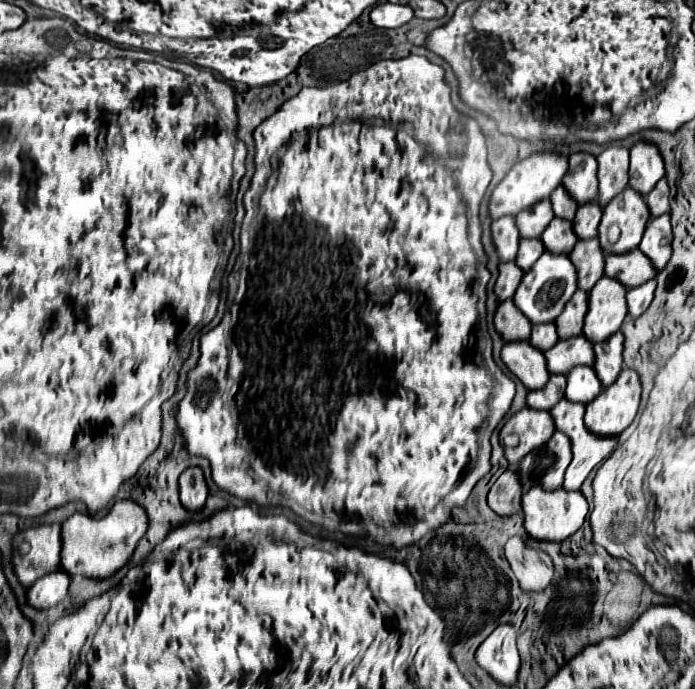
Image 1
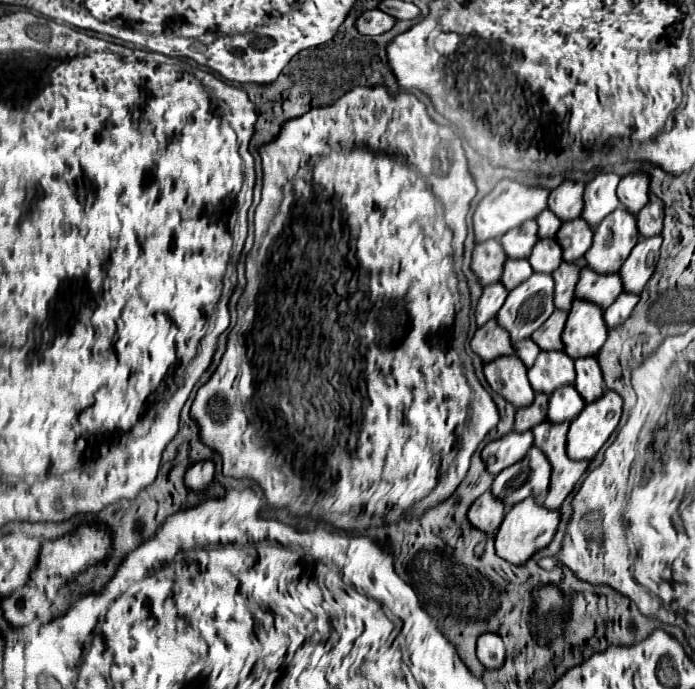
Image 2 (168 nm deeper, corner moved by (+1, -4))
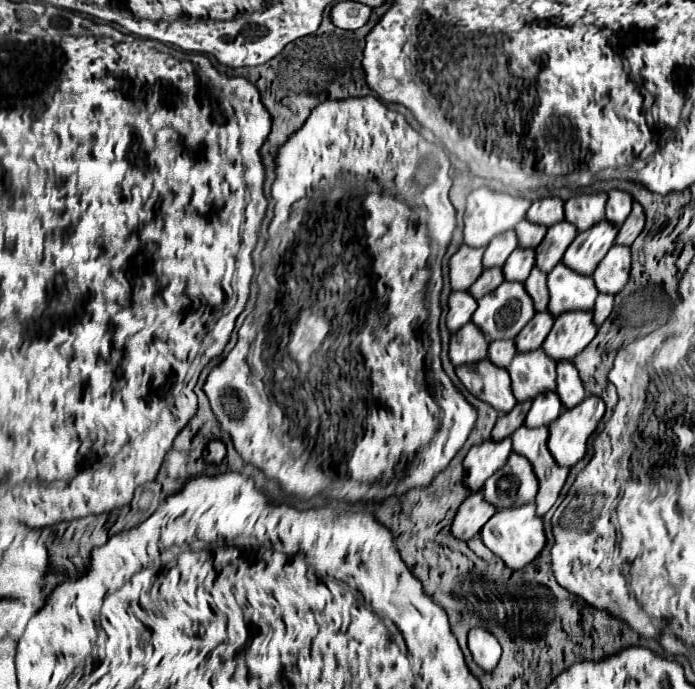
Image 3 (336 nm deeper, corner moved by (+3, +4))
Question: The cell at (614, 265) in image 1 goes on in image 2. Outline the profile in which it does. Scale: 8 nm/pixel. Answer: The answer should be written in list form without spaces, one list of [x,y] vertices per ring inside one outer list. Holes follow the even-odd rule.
[[[585,266],[581,270],[581,278],[579,278],[575,296],[583,300],[591,300],[599,304],[601,308],[607,308],[617,300],[621,292],[623,292],[623,280],[619,280],[619,272],[597,274],[595,270]]]

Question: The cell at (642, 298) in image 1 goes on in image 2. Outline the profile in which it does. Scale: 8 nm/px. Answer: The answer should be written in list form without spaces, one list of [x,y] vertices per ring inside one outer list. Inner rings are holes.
[[[623,292],[609,308],[605,308],[605,322],[607,322],[607,326],[615,328],[615,326],[623,324],[633,314],[637,304],[639,304],[639,294]]]

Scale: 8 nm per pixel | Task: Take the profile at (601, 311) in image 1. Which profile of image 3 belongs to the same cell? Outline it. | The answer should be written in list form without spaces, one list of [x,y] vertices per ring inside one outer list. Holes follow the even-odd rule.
[[[565,312],[555,318],[555,324],[545,338],[543,350],[553,356],[553,360],[575,358],[597,334],[591,312]]]

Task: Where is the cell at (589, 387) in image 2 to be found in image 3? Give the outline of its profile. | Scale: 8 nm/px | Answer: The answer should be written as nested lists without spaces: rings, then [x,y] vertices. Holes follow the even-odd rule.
[[[569,360],[557,362],[557,396],[561,396],[561,404],[565,404],[565,410],[577,406],[585,398],[583,382],[579,378],[579,372]]]

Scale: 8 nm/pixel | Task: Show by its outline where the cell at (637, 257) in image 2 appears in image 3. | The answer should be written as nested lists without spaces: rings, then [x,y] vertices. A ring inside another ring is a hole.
[[[613,246],[593,272],[593,282],[601,294],[617,294],[629,280],[631,250],[629,246]]]

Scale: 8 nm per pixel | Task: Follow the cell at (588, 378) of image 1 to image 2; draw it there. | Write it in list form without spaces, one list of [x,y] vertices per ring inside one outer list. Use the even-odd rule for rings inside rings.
[[[565,384],[563,388],[557,388],[551,394],[549,400],[549,412],[547,418],[551,422],[563,422],[563,420],[573,420],[581,410],[583,410],[585,402],[579,396],[575,384]]]

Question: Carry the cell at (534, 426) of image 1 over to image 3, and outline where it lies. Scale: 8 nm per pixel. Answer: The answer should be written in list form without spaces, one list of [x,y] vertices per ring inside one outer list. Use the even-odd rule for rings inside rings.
[[[505,438],[501,442],[487,440],[483,444],[473,446],[463,460],[463,466],[465,466],[463,484],[465,484],[465,488],[471,494],[481,492],[485,480],[505,466],[509,454],[511,454],[511,440],[509,438]]]

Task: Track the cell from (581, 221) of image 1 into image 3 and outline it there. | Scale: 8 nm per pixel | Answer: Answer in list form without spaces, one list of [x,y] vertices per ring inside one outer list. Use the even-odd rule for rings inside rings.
[[[565,220],[551,226],[545,234],[545,240],[541,240],[541,244],[537,246],[535,268],[539,268],[541,272],[549,272],[551,268],[555,268],[561,262],[561,256],[563,256],[565,248],[573,242],[575,236],[577,236],[575,226],[565,222]]]

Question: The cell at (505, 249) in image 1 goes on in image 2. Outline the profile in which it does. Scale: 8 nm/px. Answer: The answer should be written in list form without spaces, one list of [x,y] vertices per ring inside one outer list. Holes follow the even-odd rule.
[[[485,240],[483,244],[475,246],[471,268],[481,278],[481,284],[489,286],[493,282],[499,282],[505,262],[507,262],[507,254],[503,252],[499,240]]]

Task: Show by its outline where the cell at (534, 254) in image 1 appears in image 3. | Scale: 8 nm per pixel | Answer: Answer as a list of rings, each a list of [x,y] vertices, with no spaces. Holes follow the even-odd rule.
[[[489,268],[489,270],[485,270],[485,272],[483,272],[483,274],[469,286],[467,292],[469,292],[473,298],[479,300],[481,296],[493,292],[501,282],[503,282],[501,268]]]

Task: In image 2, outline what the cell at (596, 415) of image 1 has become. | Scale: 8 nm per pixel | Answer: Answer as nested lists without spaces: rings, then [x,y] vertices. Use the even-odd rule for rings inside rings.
[[[607,390],[599,400],[587,404],[575,420],[571,420],[567,436],[567,452],[573,460],[591,460],[619,426],[623,414],[623,398]]]

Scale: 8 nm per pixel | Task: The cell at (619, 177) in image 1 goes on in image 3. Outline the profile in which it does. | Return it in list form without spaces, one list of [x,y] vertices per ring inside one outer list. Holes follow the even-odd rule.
[[[605,192],[581,194],[577,198],[573,196],[565,202],[565,220],[571,222],[577,228],[577,232],[585,232],[587,228],[603,220],[605,202],[607,202]]]

